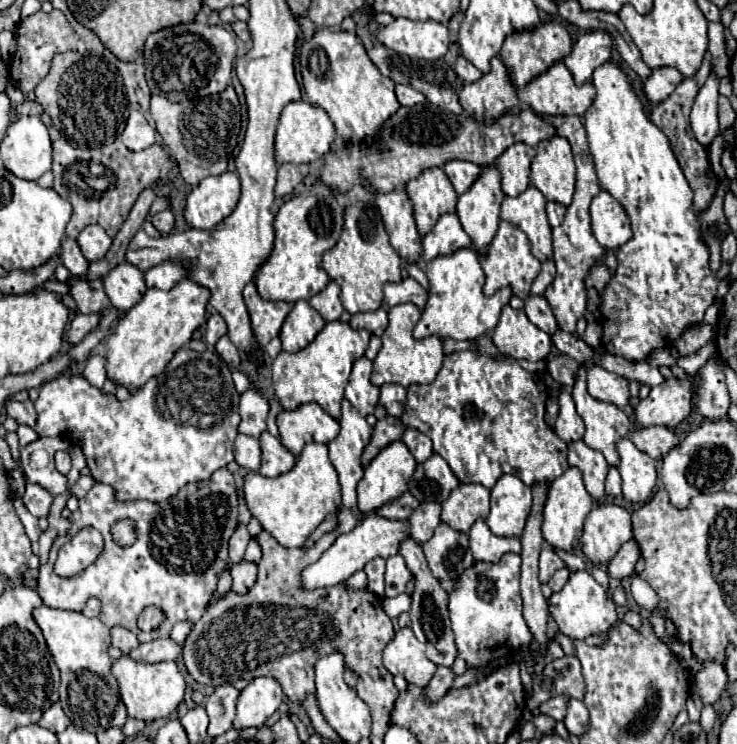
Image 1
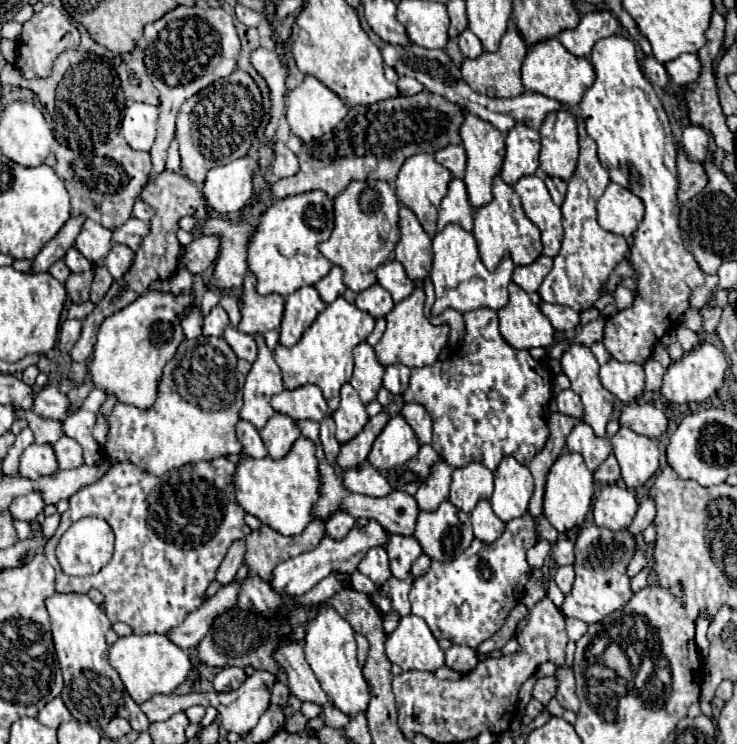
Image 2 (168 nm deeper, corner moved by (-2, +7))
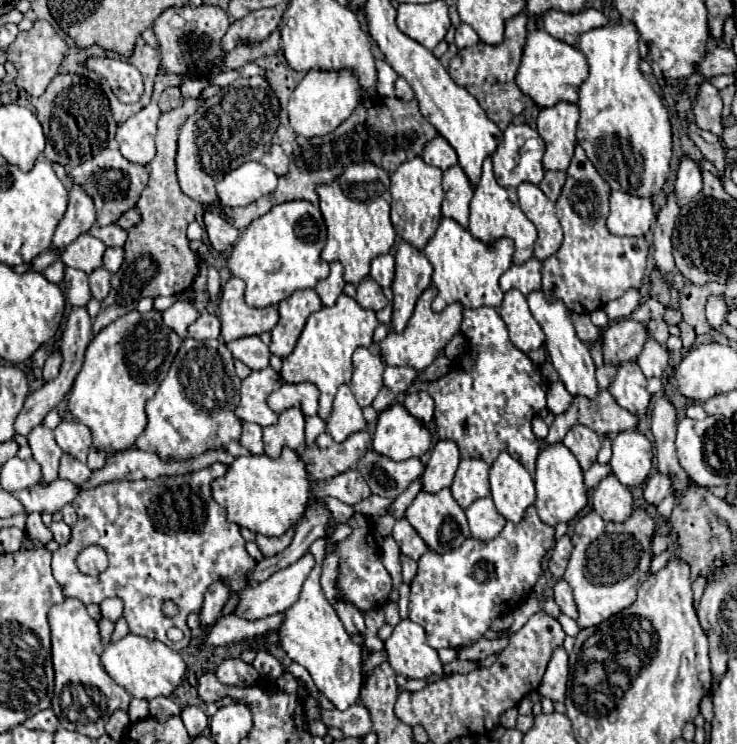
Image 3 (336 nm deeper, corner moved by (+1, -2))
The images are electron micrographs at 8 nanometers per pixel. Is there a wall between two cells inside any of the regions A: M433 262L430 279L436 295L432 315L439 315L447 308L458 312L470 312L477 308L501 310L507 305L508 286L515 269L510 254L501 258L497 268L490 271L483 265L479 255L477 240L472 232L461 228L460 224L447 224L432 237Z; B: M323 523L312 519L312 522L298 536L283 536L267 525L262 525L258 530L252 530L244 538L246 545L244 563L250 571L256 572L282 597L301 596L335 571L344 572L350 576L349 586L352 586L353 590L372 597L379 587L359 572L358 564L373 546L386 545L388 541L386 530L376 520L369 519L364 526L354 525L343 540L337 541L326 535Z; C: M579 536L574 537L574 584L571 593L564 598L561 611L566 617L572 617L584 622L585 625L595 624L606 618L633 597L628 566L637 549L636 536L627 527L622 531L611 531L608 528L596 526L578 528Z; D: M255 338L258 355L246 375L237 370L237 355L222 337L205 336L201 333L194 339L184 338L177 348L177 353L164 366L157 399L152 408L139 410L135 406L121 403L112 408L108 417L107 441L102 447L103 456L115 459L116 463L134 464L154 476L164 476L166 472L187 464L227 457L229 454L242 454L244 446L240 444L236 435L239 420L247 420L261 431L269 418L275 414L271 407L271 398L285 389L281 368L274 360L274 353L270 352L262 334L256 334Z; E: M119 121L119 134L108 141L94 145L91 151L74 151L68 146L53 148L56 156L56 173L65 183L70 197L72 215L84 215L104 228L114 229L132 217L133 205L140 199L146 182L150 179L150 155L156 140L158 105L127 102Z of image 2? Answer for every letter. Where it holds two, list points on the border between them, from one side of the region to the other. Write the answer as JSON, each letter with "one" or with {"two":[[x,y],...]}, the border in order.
{"A":"one","B":{"two":[[326,535],[311,549],[281,561],[272,570],[269,582]]},"C":"one","D":{"two":[[246,375],[242,385],[243,403],[238,410],[240,418]]},"E":{"two":[[119,134],[133,149],[149,151]]}}

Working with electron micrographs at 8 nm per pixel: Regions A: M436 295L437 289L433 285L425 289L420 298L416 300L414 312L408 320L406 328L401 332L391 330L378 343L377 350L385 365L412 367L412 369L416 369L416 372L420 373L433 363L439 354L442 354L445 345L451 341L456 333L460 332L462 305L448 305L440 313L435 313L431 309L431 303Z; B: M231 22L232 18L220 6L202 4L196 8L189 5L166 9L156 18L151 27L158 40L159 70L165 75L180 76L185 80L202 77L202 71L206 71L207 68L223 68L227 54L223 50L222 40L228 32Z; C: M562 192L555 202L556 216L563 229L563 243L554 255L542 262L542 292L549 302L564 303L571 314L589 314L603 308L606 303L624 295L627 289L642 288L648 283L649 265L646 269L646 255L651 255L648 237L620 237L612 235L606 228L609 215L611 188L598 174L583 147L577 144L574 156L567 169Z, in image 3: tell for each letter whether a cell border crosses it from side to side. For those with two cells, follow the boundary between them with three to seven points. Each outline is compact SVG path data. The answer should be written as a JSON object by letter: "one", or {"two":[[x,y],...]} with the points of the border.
{"A":"one","B":"one","C":"one"}

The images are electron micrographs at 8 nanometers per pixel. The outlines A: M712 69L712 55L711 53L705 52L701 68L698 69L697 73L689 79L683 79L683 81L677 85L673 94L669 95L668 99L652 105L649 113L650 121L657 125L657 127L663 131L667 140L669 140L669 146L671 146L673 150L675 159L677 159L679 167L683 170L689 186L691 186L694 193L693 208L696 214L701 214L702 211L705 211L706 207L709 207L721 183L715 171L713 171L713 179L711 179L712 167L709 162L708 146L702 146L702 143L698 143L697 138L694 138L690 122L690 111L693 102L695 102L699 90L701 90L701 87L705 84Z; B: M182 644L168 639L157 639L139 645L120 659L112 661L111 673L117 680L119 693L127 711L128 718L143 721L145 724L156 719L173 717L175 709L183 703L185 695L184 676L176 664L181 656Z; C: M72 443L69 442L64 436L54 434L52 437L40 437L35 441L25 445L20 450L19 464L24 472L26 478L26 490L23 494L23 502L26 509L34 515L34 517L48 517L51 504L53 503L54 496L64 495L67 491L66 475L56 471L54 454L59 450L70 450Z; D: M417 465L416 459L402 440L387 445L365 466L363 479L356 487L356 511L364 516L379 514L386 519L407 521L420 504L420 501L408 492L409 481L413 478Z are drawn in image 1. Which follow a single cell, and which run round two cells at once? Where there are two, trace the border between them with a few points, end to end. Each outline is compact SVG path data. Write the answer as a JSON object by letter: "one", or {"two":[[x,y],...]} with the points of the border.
{"A":"one","B":{"two":[[127,655],[140,662],[154,663],[161,660],[172,660],[175,662]]},"C":{"two":[[26,482],[40,484],[54,495]]},"D":{"two":[[407,492],[403,492],[397,498],[383,504],[376,513]]}}

